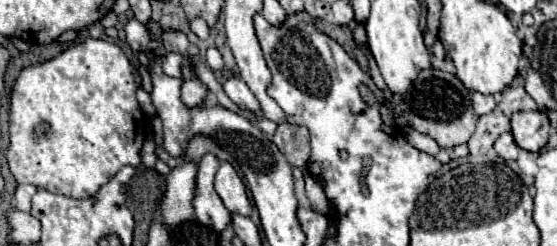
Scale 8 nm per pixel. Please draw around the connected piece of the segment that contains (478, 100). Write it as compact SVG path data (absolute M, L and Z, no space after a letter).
M472 93L472 107L474 107L474 113L480 117L480 115L490 113L490 111L496 107L496 101L494 101L494 97L492 97L492 95Z

